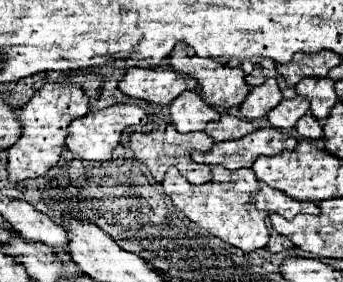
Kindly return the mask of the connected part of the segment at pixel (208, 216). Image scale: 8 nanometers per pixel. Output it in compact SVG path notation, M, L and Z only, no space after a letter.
M216 164L212 168L212 180L202 184L202 186L194 186L178 172L176 166L172 166L166 172L164 180L162 180L162 188L172 198L174 206L186 218L190 218L200 228L208 230L212 236L224 240L226 244L242 248L244 252L252 252L256 248L264 248L266 246L268 230L266 230L266 224L264 224L264 218L270 212L278 212L280 210L280 216L318 214L318 204L294 200L294 198L278 192L276 188L266 186L262 180L258 180L254 176L254 172L250 168L228 170L228 168L220 166L220 164Z

